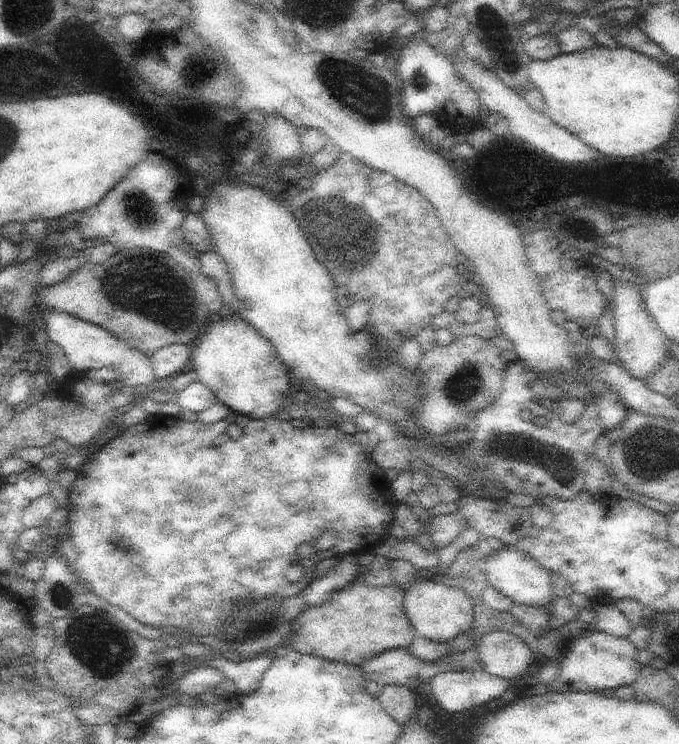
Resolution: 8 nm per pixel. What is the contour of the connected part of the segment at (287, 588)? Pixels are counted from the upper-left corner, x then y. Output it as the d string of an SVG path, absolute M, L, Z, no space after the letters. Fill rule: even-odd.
M231 411L231 412L230 412L230 414L228 414L228 416L226 416L226 418L222 418L222 420L220 420L220 421L219 421L219 422L216 422L216 423L214 423L214 424L209 424L209 423L202 423L202 422L201 422L201 421L200 421L200 420L199 420L199 419L197 419L197 420L196 420L196 421L195 421L195 422L184 422L184 420L182 420L182 418L181 418L181 417L180 417L180 418L173 418L173 417L168 417L168 416L162 416L162 414L156 414L156 416L154 416L154 415L149 415L149 416L148 416L148 417L147 417L147 418L146 418L146 420L144 420L144 422L142 422L142 423L141 423L141 424L138 424L138 425L137 425L137 426L132 426L132 427L130 427L130 428L128 428L128 429L126 429L126 430L122 430L122 434L120 434L120 436L116 436L116 438L113 438L113 439L112 439L112 441L111 441L111 442L108 442L108 444L105 444L105 445L104 445L104 446L102 446L102 448L98 448L98 449L96 449L96 450L95 450L95 451L94 451L94 452L93 452L93 453L92 453L92 454L90 454L90 455L89 455L89 457L88 457L88 460L87 460L87 461L86 461L86 462L85 462L85 463L84 463L84 464L83 464L83 465L82 465L82 466L81 466L81 467L80 467L80 468L79 468L79 469L78 469L78 470L76 470L76 481L75 481L75 482L74 482L74 483L73 483L73 485L72 485L72 486L71 486L71 487L70 487L70 488L69 488L69 496L68 496L68 503L67 503L67 505L66 505L66 508L67 508L67 525L68 525L68 527L69 527L69 528L70 528L70 530L69 530L69 534L68 534L68 536L70 536L70 537L71 537L71 538L72 538L72 542L74 542L74 546L76 546L76 552L78 552L78 560L76 560L76 562L74 562L74 567L73 567L73 568L72 568L72 570L73 570L73 571L74 571L74 573L75 573L75 574L76 574L76 576L77 576L77 577L78 577L78 579L79 579L79 581L80 581L80 583L81 583L81 585L82 585L82 584L84 584L84 585L85 585L85 586L86 586L86 587L87 587L87 588L89 588L89 589L92 589L92 590L93 590L93 592L94 592L94 593L95 593L95 594L96 594L96 595L97 595L97 596L100 596L100 597L101 597L101 598L102 598L102 599L104 599L104 600L106 600L106 601L107 601L107 602L110 602L110 604L112 604L112 605L113 605L113 606L116 606L116 607L117 607L117 608L120 608L120 609L121 609L121 610L124 610L124 611L125 611L125 613L127 613L127 614L130 614L130 616L132 616L132 618L134 618L134 619L135 619L135 620L138 620L138 622L140 622L140 623L141 623L141 624L146 624L146 625L149 625L149 626L154 626L154 627L155 627L155 628L160 628L160 629L162 629L162 628L171 628L171 629L172 629L172 630L173 630L173 631L176 631L176 632L180 632L180 633L181 633L181 634L187 634L187 635L188 635L188 636L202 636L202 637L206 637L206 636L207 636L207 635L211 635L211 636L217 636L217 635L218 635L218 632L219 632L219 631L220 631L220 628L222 628L222 624L224 624L224 622L226 622L226 620L228 620L228 618L230 618L230 616L232 616L232 612L233 612L233 611L234 611L234 604L238 604L238 606L242 606L242 604L246 604L246 605L248 605L248 604L250 604L250 602L251 602L251 601L252 601L252 600L254 600L254 602L258 602L258 600L262 600L262 598L268 598L268 596L277 596L277 595L279 595L279 596L282 596L282 597L283 597L283 598L287 598L287 597L296 597L296 596L297 596L297 595L298 595L298 594L299 594L299 593L300 593L300 592L302 592L302 590L304 590L304 589L306 589L306 588L307 588L307 587L308 587L308 586L309 586L309 585L310 585L310 582L312 582L312 580L313 580L313 579L314 579L314 571L315 571L315 569L316 569L316 566L317 566L317 565L318 565L318 564L319 564L319 563L320 563L320 562L321 562L321 561L322 561L322 560L325 560L325 559L328 559L328 558L333 558L333 557L336 557L336 556L344 556L344 554L357 554L357 555L358 555L358 556L360 556L360 555L362 555L362 554L366 554L366 553L375 553L375 550L376 550L376 549L377 549L377 548L378 548L378 546L380 546L380 544L382 544L382 542L384 542L384 538L386 538L386 534L388 534L388 533L390 533L390 524L392 524L392 520L394 520L394 514L395 514L395 510L396 510L396 508L397 508L397 506L398 506L398 503L397 503L397 500L396 500L396 498L395 498L395 497L394 497L394 494L393 494L393 493L392 493L392 488L391 488L391 484L392 484L392 481L391 481L391 478L392 478L392 475L391 475L391 474L390 474L390 473L389 473L389 472L384 472L384 471L383 471L383 470L382 470L382 469L381 469L381 468L380 468L380 467L378 467L378 466L377 466L377 465L376 465L376 464L375 464L375 462L374 462L374 460L373 460L373 459L372 459L372 458L371 458L371 456L370 456L370 455L369 455L369 454L368 454L368 453L366 453L366 452L364 452L364 450L362 450L362 447L361 447L361 444L360 444L360 442L359 442L359 441L358 441L358 440L356 440L356 438L355 438L355 436L351 436L351 435L350 435L350 434L345 434L345 433L344 433L344 432L343 432L343 431L342 431L342 430L341 430L341 429L340 429L340 428L339 428L339 427L338 427L338 426L337 426L337 425L336 425L336 424L333 424L333 425L332 425L332 426L329 426L329 427L328 427L328 428L318 428L318 427L317 427L317 426L316 426L316 425L315 425L315 424L313 424L313 425L310 425L310 426L307 426L307 427L306 427L306 428L296 428L296 426L292 426L292 424L291 424L291 422L287 422L287 421L284 421L284 420L279 420L279 418L275 418L275 417L271 417L271 418L264 418L264 420L259 420L259 419L256 419L256 418L248 418L248 416L244 416L244 414L236 414L236 413L234 413L234 412L233 412L233 411ZM233 423L236 423L236 424L237 424L237 426L238 426L238 427L240 427L240 428L242 428L242 429L243 429L243 434L242 434L242 438L240 438L240 439L238 439L238 440L232 440L232 438L230 438L230 436L228 436L228 426L230 426L230 425L231 425L231 424L233 424ZM328 530L334 530L334 531L336 531L336 532L337 532L337 534L338 534L338 540L337 540L337 542L336 542L336 544L334 544L334 546L332 546L332 548L330 548L330 550L328 550L328 551L322 551L322 550L318 550L318 549L317 549L317 548L314 548L314 552L313 552L313 553L312 553L312 555L311 555L311 556L310 556L310 558L309 558L309 559L308 559L308 560L307 560L307 559L304 559L304 558L302 558L302 560L306 560L306 562L296 562L296 560L298 560L298 554L296 554L296 550L298 550L298 546L300 546L300 544L304 544L304 542L312 542L312 544L316 544L316 543L318 543L318 541L319 541L319 540L320 540L320 538L322 538L322 536L324 536L324 533L325 533L325 532L327 532L327 531L328 531ZM292 564L300 564L300 566L302 566L302 568L304 568L304 580L302 580L302 581L300 581L300 582L299 582L299 583L296 583L296 582L288 582L288 578L286 578L286 568L288 568L288 566L292 566Z

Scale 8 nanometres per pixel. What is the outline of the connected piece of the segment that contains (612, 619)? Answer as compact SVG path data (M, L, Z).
M592 603L594 618L592 626L598 631L616 636L628 637L634 630L635 625L613 604L606 606L604 604L596 605Z

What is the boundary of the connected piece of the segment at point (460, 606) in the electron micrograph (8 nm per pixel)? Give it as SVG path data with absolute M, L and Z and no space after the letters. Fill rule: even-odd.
M440 578L417 579L406 592L406 612L417 634L434 642L449 643L476 624L473 604L465 590L445 585Z

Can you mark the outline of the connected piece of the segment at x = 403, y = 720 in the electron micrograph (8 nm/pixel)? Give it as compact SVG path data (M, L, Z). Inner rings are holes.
M396 684L384 685L378 700L387 714L402 726L408 725L414 718L416 698L408 688Z

